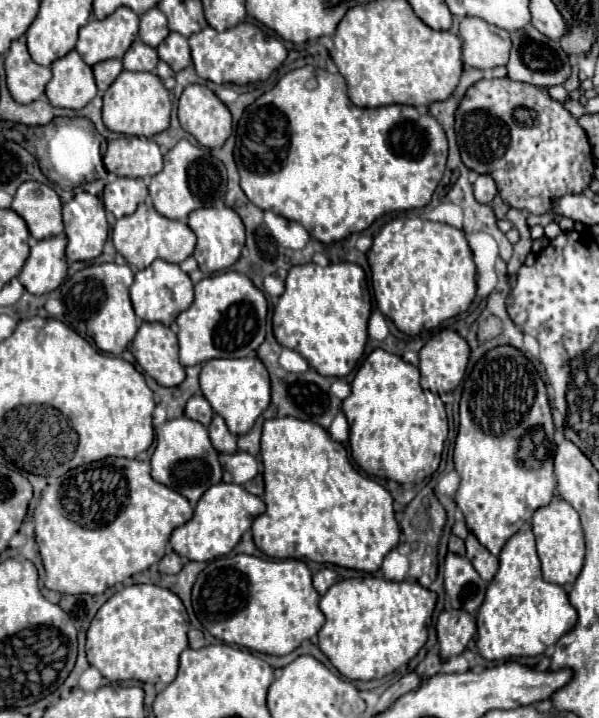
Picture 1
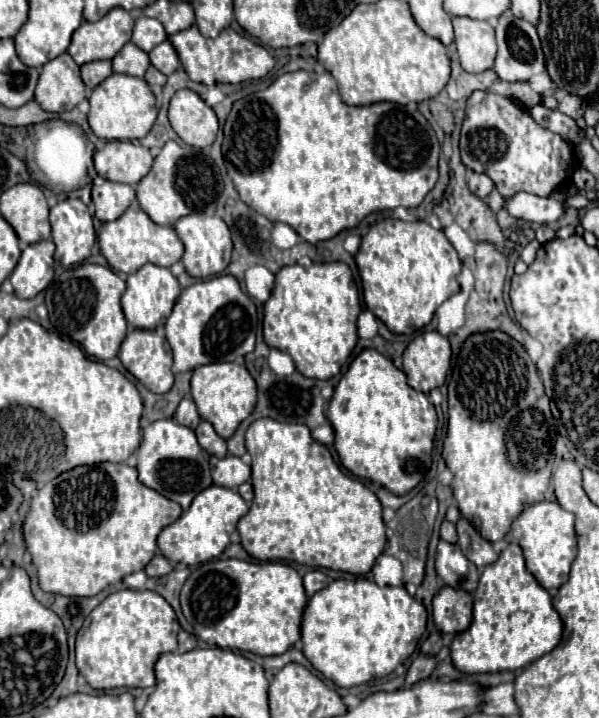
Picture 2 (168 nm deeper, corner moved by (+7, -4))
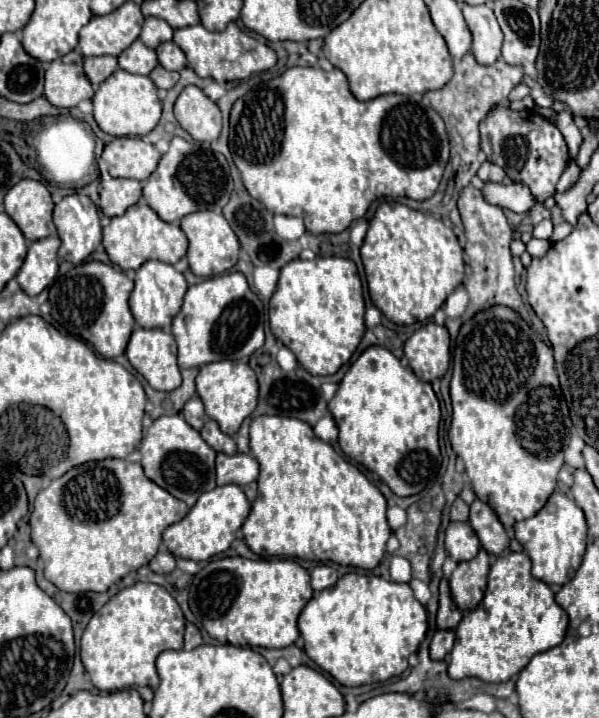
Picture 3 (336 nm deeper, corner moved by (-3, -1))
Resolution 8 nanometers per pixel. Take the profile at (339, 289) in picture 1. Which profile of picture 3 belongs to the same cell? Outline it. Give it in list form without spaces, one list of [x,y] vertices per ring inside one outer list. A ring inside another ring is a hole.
[[[316,257],[312,261],[294,259],[280,271],[278,289],[270,299],[270,329],[298,359],[298,363],[312,375],[334,375],[356,351],[366,325],[364,325],[364,295],[362,281],[354,261],[344,257]]]

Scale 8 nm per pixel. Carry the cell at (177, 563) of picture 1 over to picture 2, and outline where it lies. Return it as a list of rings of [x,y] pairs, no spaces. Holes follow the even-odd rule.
[[[156,554],[156,556],[148,562],[148,566],[144,568],[144,572],[146,572],[148,576],[164,576],[164,574],[168,574],[172,568],[174,568],[174,564],[172,564],[170,560],[166,560],[162,554]]]

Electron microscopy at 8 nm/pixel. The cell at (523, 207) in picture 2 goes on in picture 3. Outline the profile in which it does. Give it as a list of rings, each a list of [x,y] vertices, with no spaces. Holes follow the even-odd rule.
[[[484,183],[482,191],[488,203],[510,209],[514,213],[528,213],[536,203],[534,195],[524,183],[510,183],[510,185]]]

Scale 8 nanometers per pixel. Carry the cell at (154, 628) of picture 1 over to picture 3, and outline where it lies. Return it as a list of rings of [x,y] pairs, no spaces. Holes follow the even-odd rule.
[[[134,583],[116,593],[88,623],[80,643],[82,663],[100,691],[118,691],[126,687],[158,687],[156,657],[164,649],[182,649],[184,615],[176,599],[160,585]]]

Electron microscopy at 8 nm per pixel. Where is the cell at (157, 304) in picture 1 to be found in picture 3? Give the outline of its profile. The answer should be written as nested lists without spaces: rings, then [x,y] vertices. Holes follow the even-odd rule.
[[[146,261],[134,277],[134,291],[130,295],[130,309],[138,325],[142,327],[170,327],[174,315],[182,307],[182,299],[188,285],[182,273],[178,273],[172,265],[162,261]]]

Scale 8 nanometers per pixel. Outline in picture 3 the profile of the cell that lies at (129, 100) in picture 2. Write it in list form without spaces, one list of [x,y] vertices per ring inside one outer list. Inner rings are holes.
[[[124,69],[114,71],[114,75],[100,83],[100,89],[92,97],[92,103],[98,127],[114,137],[144,137],[158,125],[162,113],[158,87],[154,87],[154,81],[146,75],[134,75]]]

